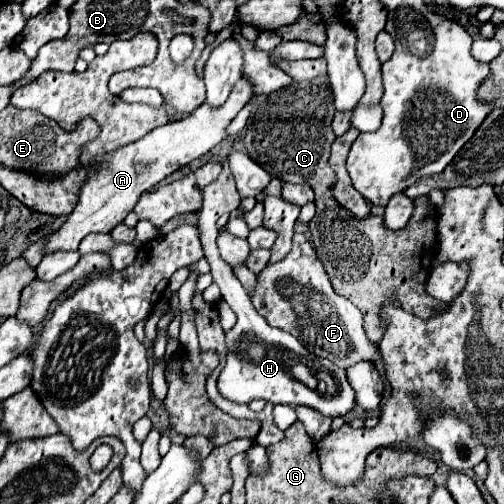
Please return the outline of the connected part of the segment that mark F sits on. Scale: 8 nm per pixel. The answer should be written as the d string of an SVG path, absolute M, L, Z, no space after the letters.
M294 234L292 250L286 258L268 264L258 274L252 304L268 324L290 332L312 354L332 360L338 368L348 368L360 360L376 360L376 344L372 344L362 330L362 314L348 298L334 292L322 262L316 258L316 252L304 234Z

